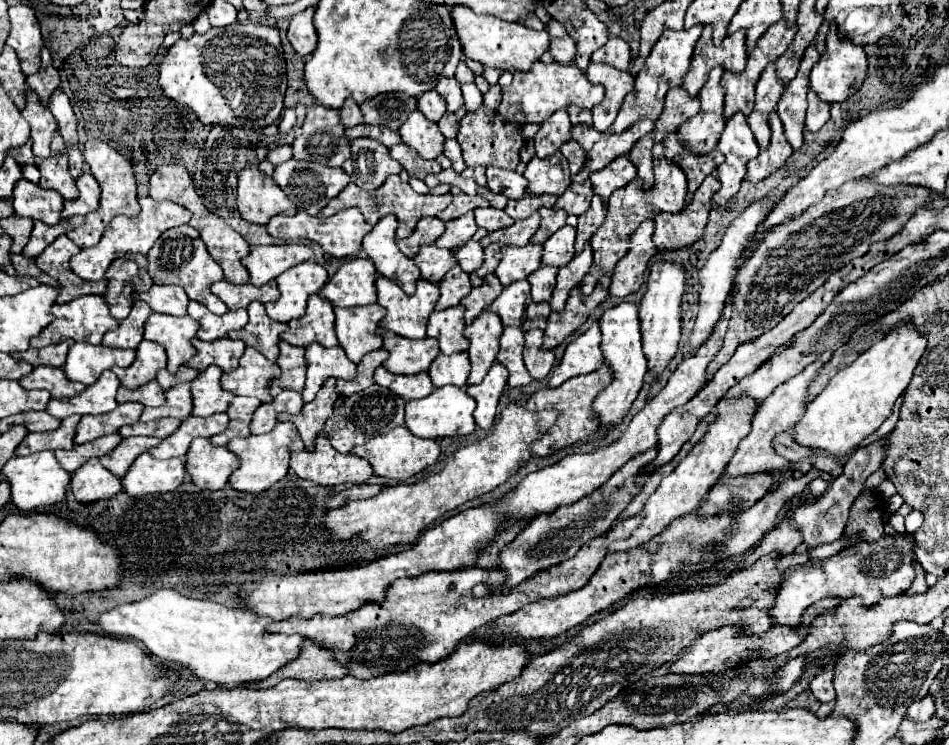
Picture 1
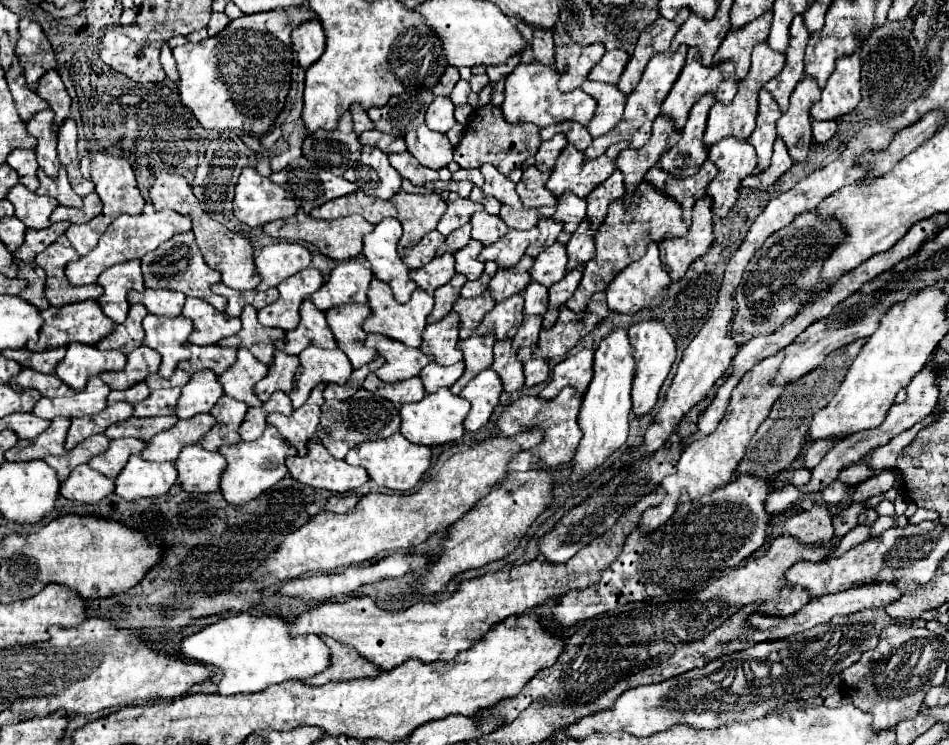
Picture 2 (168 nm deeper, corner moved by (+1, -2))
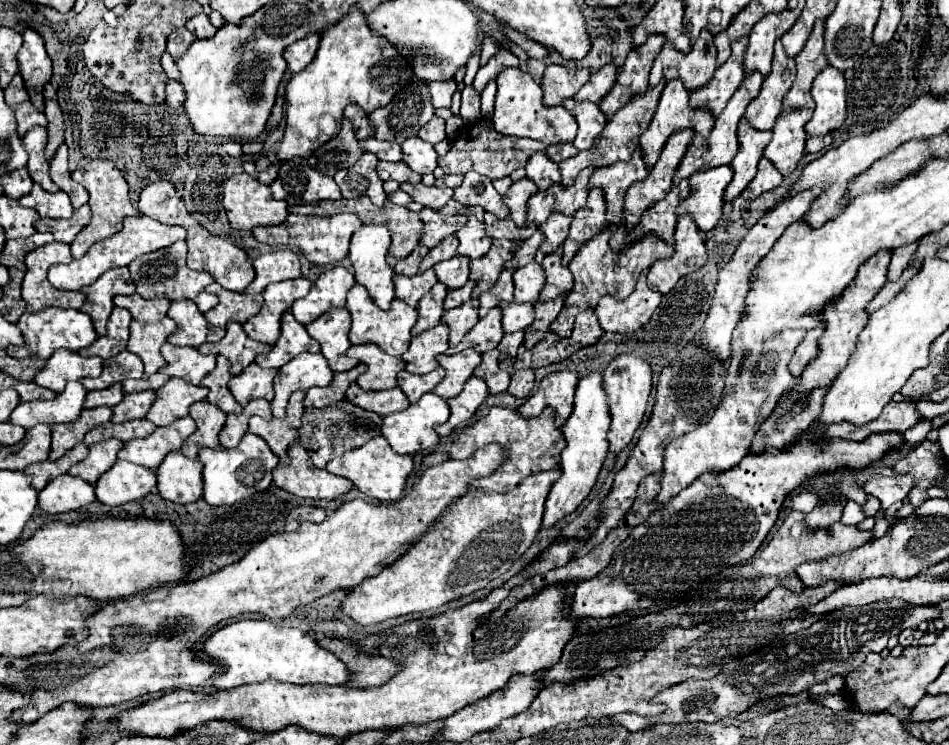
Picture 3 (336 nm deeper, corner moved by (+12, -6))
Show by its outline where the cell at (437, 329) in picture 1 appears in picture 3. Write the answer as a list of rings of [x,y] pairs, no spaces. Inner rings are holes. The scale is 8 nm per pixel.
[[[439,324],[423,334],[417,334],[411,338],[409,350],[401,356],[405,360],[405,370],[411,374],[427,374],[435,370],[439,364],[435,360],[437,354],[443,354],[449,344],[449,328],[445,324]]]

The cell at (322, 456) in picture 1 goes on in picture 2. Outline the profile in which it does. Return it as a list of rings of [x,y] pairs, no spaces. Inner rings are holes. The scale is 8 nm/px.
[[[310,442],[306,456],[288,456],[286,466],[294,480],[338,494],[356,490],[368,482],[368,472],[364,468],[350,466],[346,460],[336,460],[320,442]]]

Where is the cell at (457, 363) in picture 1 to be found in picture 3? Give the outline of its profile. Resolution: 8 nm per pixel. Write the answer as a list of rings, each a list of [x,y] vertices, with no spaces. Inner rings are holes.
[[[435,368],[433,372],[423,374],[423,376],[409,374],[407,370],[401,370],[397,374],[397,386],[405,392],[405,396],[409,398],[409,402],[417,402],[423,394],[431,392],[441,382],[443,376],[445,376],[443,368]]]

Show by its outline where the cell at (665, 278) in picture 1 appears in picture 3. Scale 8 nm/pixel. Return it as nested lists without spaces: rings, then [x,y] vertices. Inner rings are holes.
[[[623,354],[605,368],[603,388],[607,392],[607,404],[609,404],[609,416],[611,416],[611,428],[607,432],[607,442],[609,442],[609,450],[613,454],[619,454],[631,442],[635,430],[643,422],[647,398],[651,392],[651,366],[637,356]]]

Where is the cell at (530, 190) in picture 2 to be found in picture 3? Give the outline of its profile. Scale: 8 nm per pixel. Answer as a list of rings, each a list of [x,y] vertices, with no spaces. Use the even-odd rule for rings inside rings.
[[[523,178],[519,182],[513,182],[511,188],[505,192],[503,202],[509,208],[509,216],[517,226],[525,224],[525,210],[527,210],[527,200],[537,192],[535,184],[531,184],[531,180]]]

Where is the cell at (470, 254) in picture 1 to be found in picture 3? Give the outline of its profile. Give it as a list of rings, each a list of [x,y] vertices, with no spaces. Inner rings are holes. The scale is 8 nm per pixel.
[[[455,256],[447,262],[439,262],[433,270],[437,274],[437,280],[449,290],[461,288],[469,280],[469,260],[465,256]]]

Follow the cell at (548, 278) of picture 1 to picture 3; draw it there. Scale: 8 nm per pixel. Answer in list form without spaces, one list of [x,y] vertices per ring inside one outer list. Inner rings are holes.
[[[507,304],[503,306],[503,316],[501,316],[501,324],[503,324],[503,332],[511,334],[511,332],[519,332],[519,330],[527,330],[533,324],[533,304]]]

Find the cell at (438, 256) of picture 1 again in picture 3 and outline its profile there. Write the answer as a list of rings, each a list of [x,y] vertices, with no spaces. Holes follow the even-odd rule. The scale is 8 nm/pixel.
[[[427,270],[417,276],[395,274],[393,284],[395,284],[395,298],[407,302],[411,308],[417,308],[417,302],[437,284],[437,276],[433,270]]]

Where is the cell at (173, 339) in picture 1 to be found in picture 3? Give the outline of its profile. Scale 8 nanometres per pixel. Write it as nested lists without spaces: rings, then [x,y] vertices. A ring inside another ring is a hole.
[[[163,318],[161,322],[147,324],[147,322],[131,322],[131,338],[127,342],[127,350],[137,354],[143,364],[145,372],[143,378],[149,378],[157,370],[161,370],[167,362],[163,360],[159,348],[167,340],[169,334],[175,332],[175,322],[171,318]]]

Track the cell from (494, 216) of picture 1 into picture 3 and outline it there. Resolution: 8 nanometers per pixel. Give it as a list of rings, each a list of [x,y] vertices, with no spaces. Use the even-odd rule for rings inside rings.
[[[469,216],[467,224],[457,232],[459,238],[459,256],[467,258],[481,258],[491,248],[491,238],[483,232],[483,222],[479,222],[475,216]]]

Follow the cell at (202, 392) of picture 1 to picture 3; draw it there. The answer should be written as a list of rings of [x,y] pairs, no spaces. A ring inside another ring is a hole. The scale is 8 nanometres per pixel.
[[[169,378],[155,394],[157,394],[157,398],[145,418],[157,426],[167,426],[167,424],[187,416],[189,406],[193,402],[205,400],[207,388],[191,386],[179,378]]]

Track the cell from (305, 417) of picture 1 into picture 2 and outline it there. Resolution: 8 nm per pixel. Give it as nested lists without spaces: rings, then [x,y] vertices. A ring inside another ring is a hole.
[[[318,384],[310,398],[306,400],[304,406],[300,406],[298,410],[294,410],[292,416],[282,416],[282,414],[270,414],[266,418],[268,424],[276,426],[280,430],[282,436],[286,436],[286,440],[290,444],[294,444],[298,448],[298,454],[306,454],[308,452],[308,440],[314,436],[318,420],[320,420],[320,408],[324,404],[324,392],[326,384]]]

